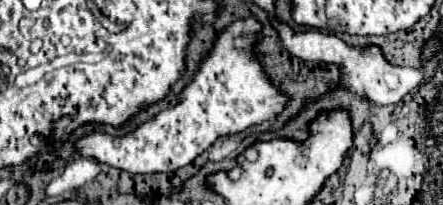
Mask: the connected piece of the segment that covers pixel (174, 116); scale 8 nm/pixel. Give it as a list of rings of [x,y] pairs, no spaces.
[[[256,19],[236,21],[226,27],[204,59],[200,71],[194,75],[192,83],[182,91],[180,103],[172,109],[160,111],[152,121],[142,123],[136,131],[122,137],[118,149],[112,143],[112,137],[104,133],[84,137],[76,143],[76,149],[86,157],[94,157],[100,163],[130,173],[176,171],[192,163],[220,135],[238,133],[250,125],[274,119],[282,111],[286,97],[282,97],[282,93],[266,81],[262,65],[252,51],[260,29],[262,25]]]

